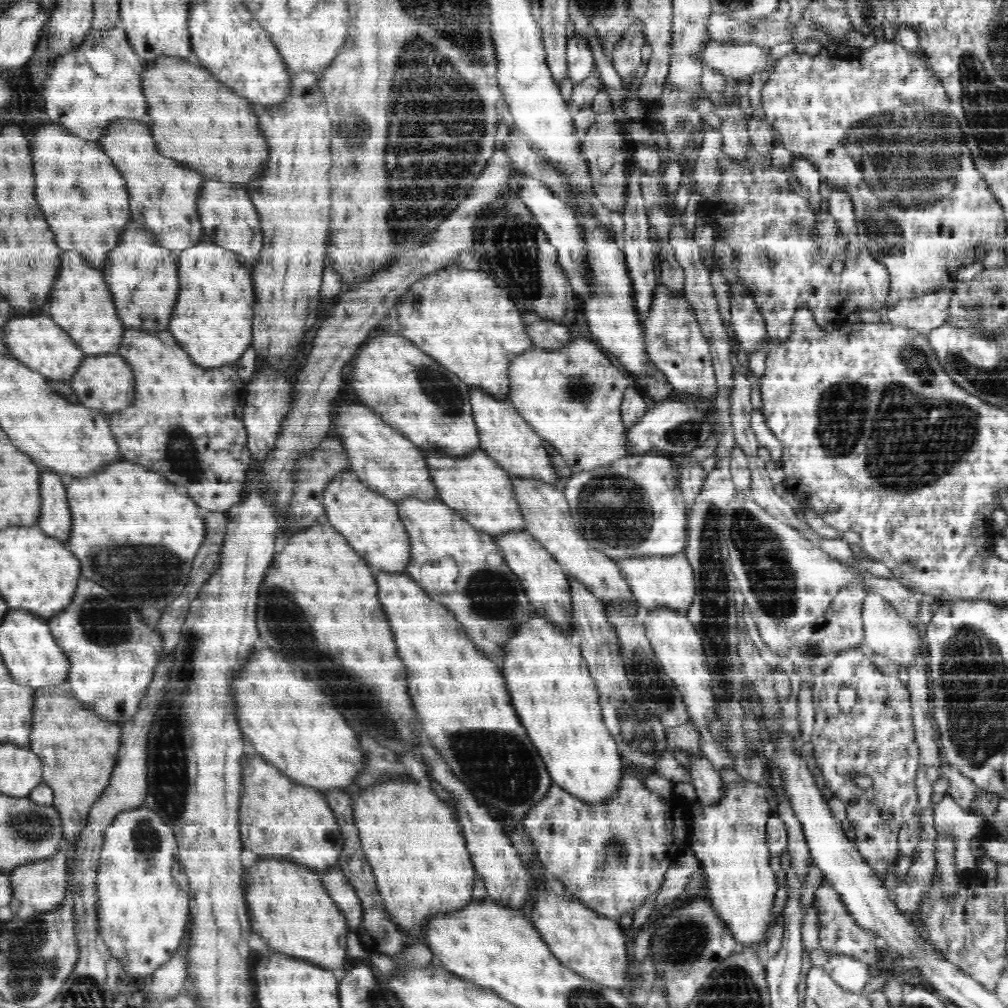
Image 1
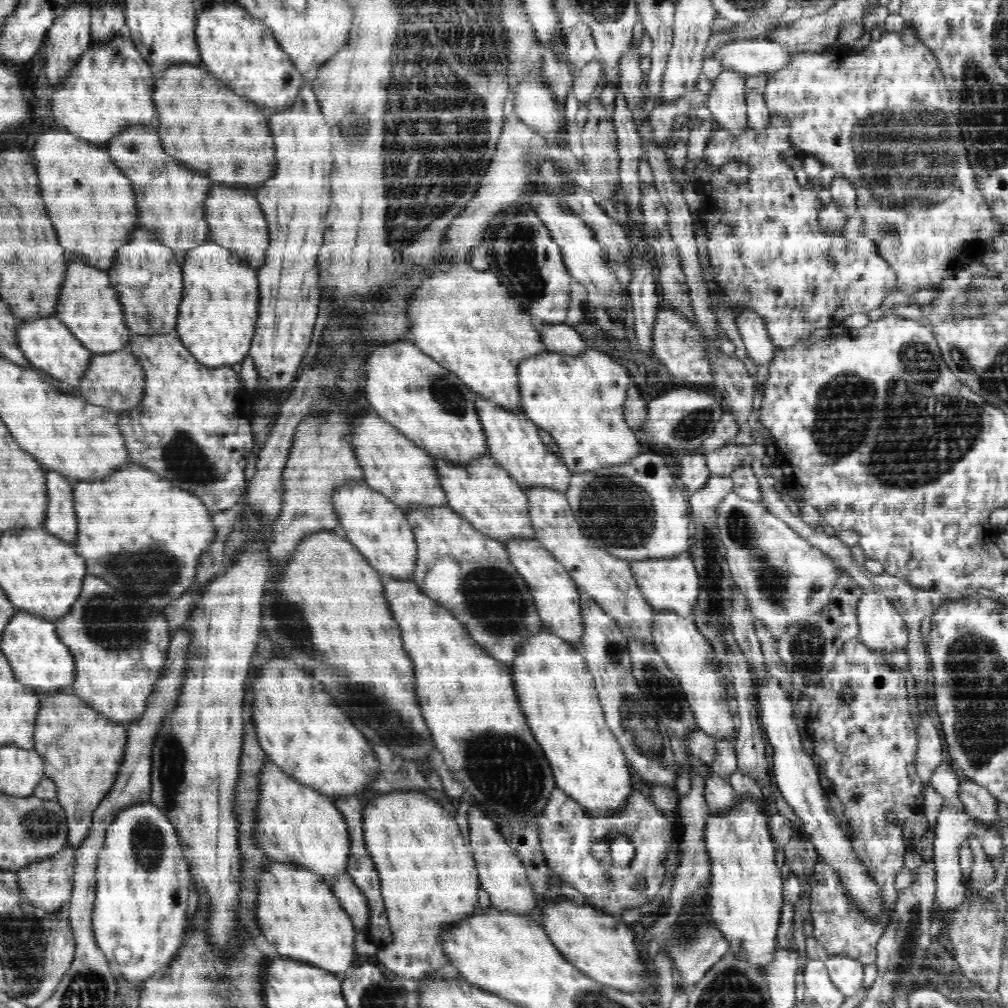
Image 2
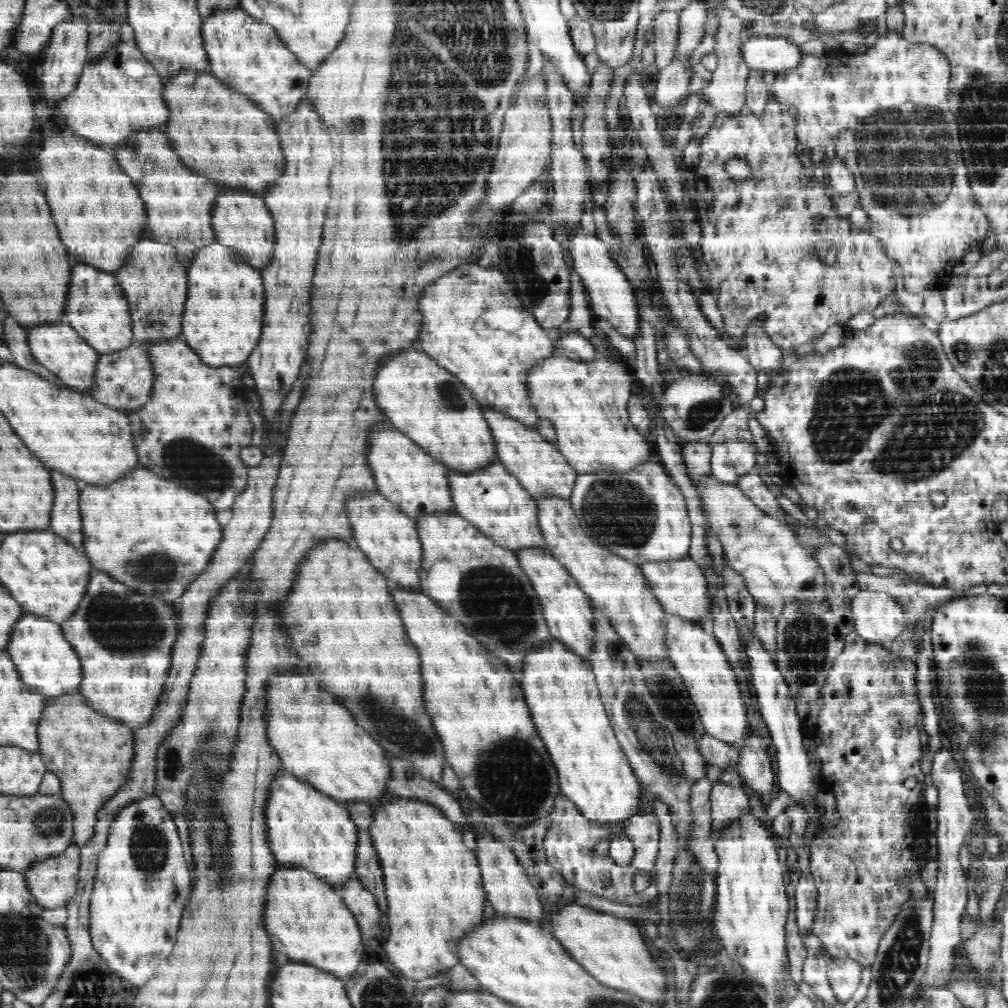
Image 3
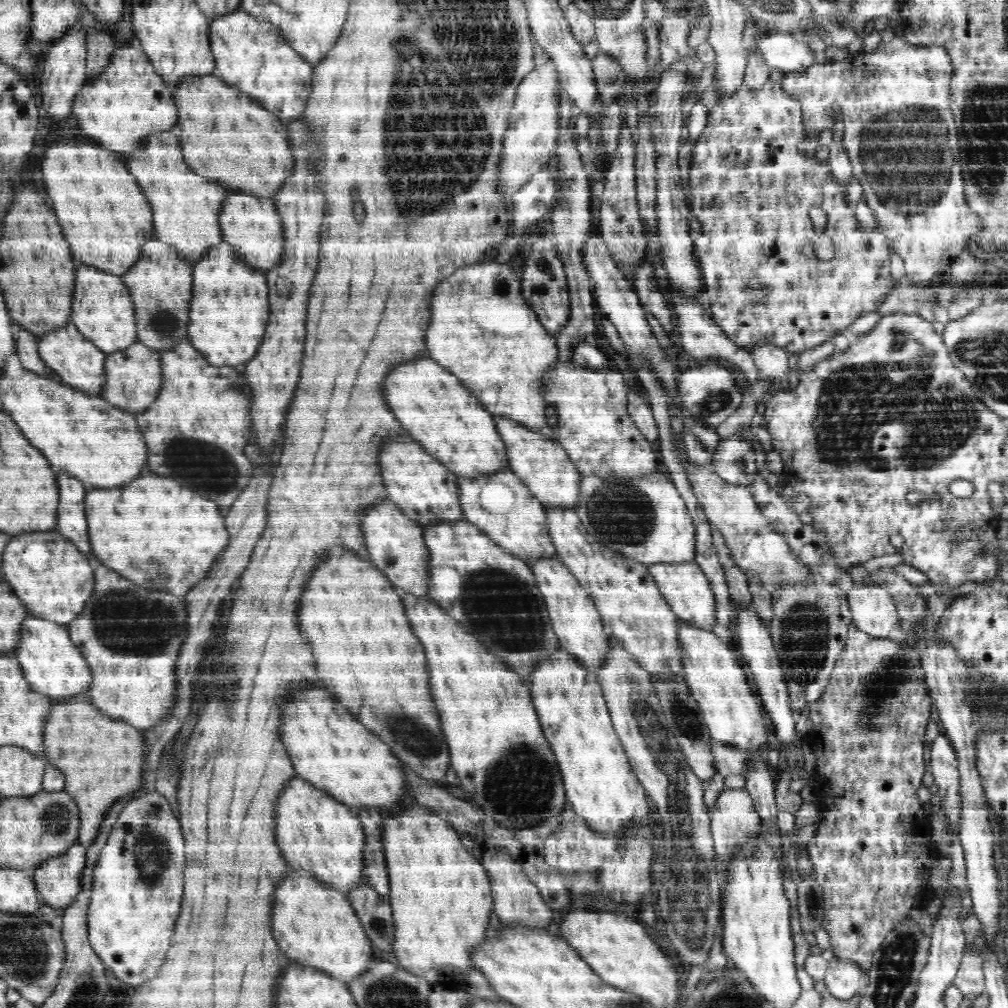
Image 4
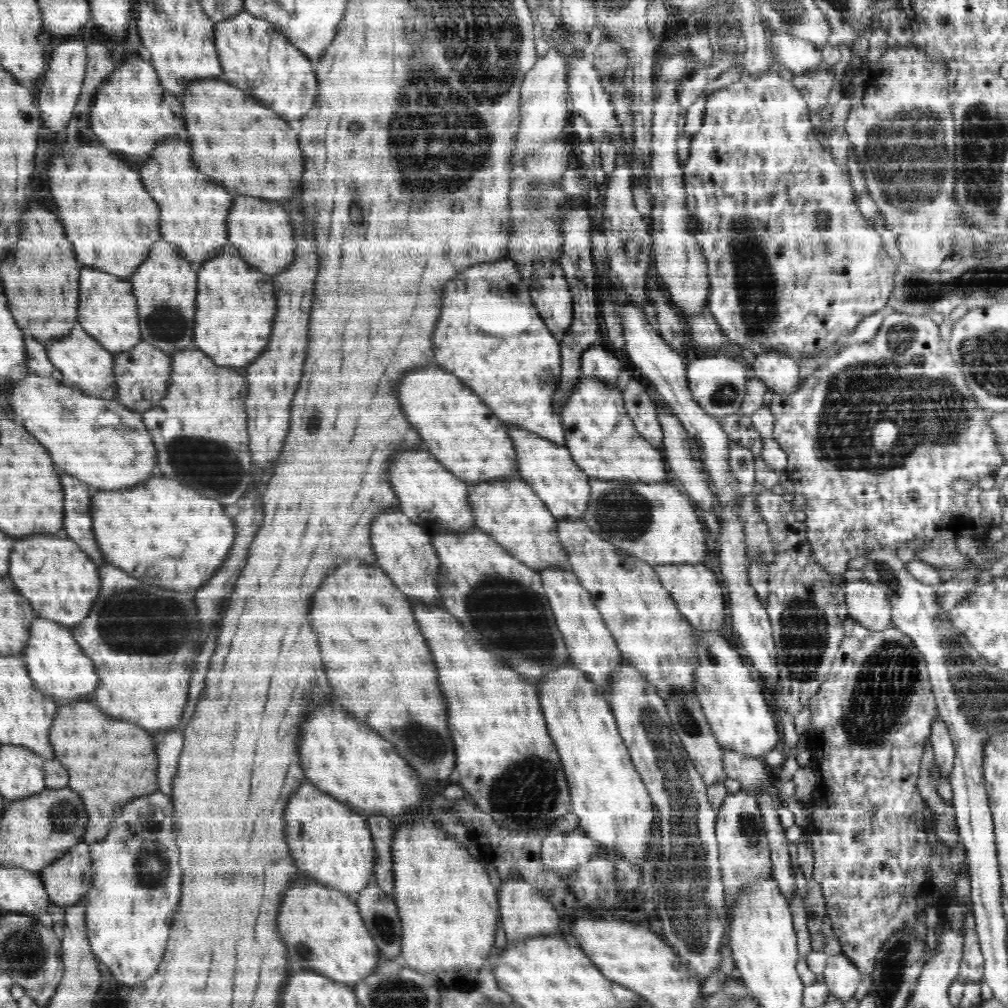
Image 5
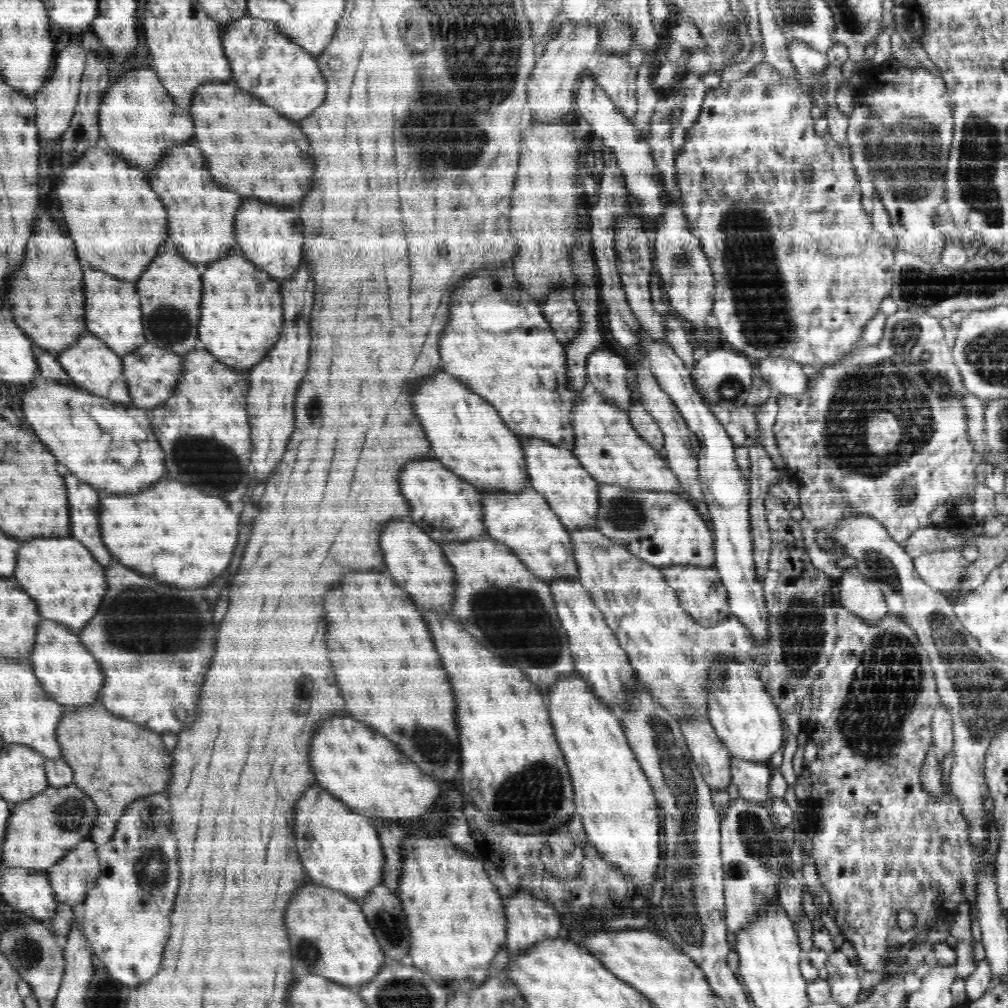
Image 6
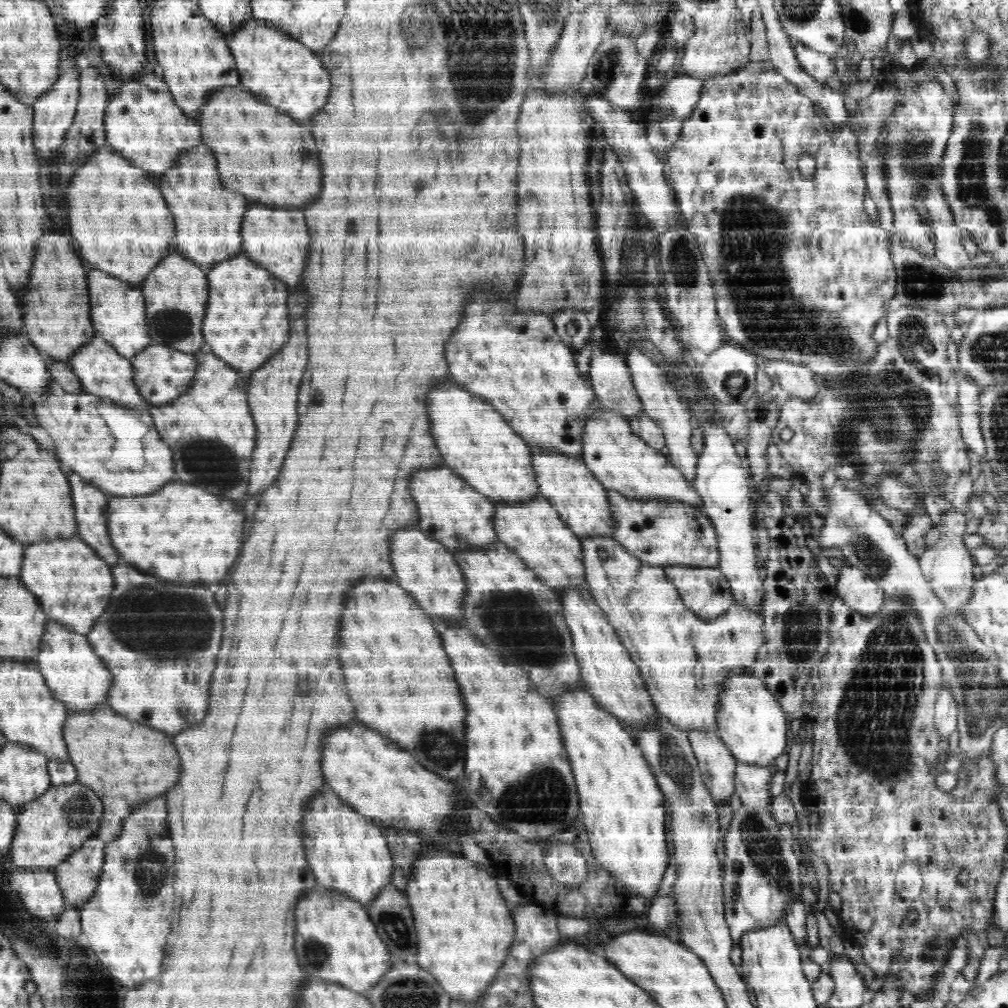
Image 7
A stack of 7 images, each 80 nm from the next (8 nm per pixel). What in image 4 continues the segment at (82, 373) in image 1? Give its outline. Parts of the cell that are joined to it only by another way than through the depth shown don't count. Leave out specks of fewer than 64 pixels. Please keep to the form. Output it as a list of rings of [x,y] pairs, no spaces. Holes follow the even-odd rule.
[[[136,341],[122,351],[106,354],[106,388],[100,394],[104,400],[126,412],[139,413],[155,402],[162,390],[162,353]]]

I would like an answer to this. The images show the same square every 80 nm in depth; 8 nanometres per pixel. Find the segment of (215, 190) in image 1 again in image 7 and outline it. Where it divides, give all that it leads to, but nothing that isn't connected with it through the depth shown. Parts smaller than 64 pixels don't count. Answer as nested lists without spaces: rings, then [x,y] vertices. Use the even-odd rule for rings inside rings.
[[[252,202],[243,219],[242,254],[282,280],[290,292],[296,292],[296,287],[303,282],[311,244],[311,235],[302,209],[282,209]]]

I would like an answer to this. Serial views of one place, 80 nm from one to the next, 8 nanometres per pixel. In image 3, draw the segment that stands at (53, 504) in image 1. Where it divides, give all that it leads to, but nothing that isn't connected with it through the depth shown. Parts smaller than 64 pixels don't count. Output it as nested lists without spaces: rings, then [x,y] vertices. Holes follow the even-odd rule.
[[[62,472],[52,474],[52,484],[56,484],[56,500],[52,508],[49,529],[72,546],[82,550],[83,526],[80,510],[78,510],[80,488],[76,480],[72,480]]]

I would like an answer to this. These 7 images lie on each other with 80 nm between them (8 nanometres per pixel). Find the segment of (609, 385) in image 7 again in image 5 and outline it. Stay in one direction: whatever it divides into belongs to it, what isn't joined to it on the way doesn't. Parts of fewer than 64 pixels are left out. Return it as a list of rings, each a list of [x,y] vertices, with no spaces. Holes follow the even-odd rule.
[[[603,344],[594,345],[582,353],[581,374],[596,377],[608,385],[616,385],[618,375],[626,369],[622,363],[616,352],[607,350]]]

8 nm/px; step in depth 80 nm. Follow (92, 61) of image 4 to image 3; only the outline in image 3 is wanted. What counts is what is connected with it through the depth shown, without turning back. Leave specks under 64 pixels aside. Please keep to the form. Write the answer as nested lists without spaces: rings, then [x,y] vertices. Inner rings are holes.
[[[90,19],[88,24],[88,61],[98,58],[120,42],[120,24],[114,20]]]

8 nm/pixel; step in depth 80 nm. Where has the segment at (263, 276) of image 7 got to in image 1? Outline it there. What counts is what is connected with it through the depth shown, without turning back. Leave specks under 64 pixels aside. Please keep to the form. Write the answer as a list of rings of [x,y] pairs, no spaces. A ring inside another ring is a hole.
[[[204,236],[190,248],[175,255],[179,265],[179,299],[168,322],[168,330],[176,342],[190,354],[196,364],[204,368],[218,368],[234,362],[250,346],[252,336],[252,310],[255,308],[256,294],[251,269],[240,264],[235,252],[222,248],[219,244],[207,241]]]

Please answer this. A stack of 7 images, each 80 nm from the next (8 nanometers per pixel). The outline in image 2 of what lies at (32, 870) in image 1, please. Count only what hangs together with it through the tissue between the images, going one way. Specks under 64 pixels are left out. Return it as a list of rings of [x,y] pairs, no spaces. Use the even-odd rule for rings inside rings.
[[[68,845],[56,855],[21,868],[16,873],[18,873],[24,900],[34,907],[43,908],[49,912],[58,911],[67,905],[73,891],[74,866],[75,848]]]

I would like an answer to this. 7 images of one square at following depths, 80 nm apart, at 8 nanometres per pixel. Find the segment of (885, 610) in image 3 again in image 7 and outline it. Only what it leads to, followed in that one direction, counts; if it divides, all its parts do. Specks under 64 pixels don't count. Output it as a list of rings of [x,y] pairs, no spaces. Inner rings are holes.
[[[845,564],[844,566],[850,566],[850,568],[842,568],[842,570],[840,570],[837,595],[839,595],[848,606],[852,606],[854,611],[858,611],[860,614],[864,614],[864,616],[868,617],[872,616],[872,614],[876,614],[876,612],[882,608],[882,604],[884,604],[885,596],[883,589],[880,588],[876,580],[869,577],[863,570],[858,570],[858,568],[854,568],[852,565]]]

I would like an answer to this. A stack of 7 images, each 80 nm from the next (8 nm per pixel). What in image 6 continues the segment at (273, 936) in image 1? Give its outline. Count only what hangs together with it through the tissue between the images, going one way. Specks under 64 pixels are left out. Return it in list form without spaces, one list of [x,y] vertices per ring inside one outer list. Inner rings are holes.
[[[308,884],[296,891],[292,908],[288,908],[288,928],[292,928],[292,956],[296,956],[296,976],[318,974],[324,978],[332,978],[340,985],[348,984],[357,990],[382,970],[385,955],[383,947],[364,917],[360,901],[351,899],[342,891],[316,884]]]

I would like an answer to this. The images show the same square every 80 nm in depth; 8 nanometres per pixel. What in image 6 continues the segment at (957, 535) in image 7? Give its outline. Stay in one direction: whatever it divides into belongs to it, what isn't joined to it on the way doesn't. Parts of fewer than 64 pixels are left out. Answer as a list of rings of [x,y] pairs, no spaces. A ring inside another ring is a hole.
[[[960,547],[923,553],[915,558],[915,569],[919,577],[938,592],[946,594],[952,604],[964,596],[959,590],[959,584],[968,565]]]

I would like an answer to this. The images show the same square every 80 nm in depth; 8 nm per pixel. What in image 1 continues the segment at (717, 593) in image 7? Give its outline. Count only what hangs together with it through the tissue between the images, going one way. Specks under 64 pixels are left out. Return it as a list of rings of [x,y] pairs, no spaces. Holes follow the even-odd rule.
[[[684,552],[668,556],[626,557],[618,560],[618,563],[630,584],[634,603],[644,612],[664,608],[686,614],[691,607],[695,595],[695,577]]]

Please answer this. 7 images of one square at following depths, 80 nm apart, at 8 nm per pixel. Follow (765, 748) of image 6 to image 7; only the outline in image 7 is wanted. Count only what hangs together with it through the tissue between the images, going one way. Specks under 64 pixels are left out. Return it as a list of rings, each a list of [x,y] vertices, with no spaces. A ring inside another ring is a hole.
[[[734,670],[726,678],[716,708],[717,735],[725,742],[737,761],[774,766],[774,760],[786,752],[788,722],[775,696],[750,672]]]

